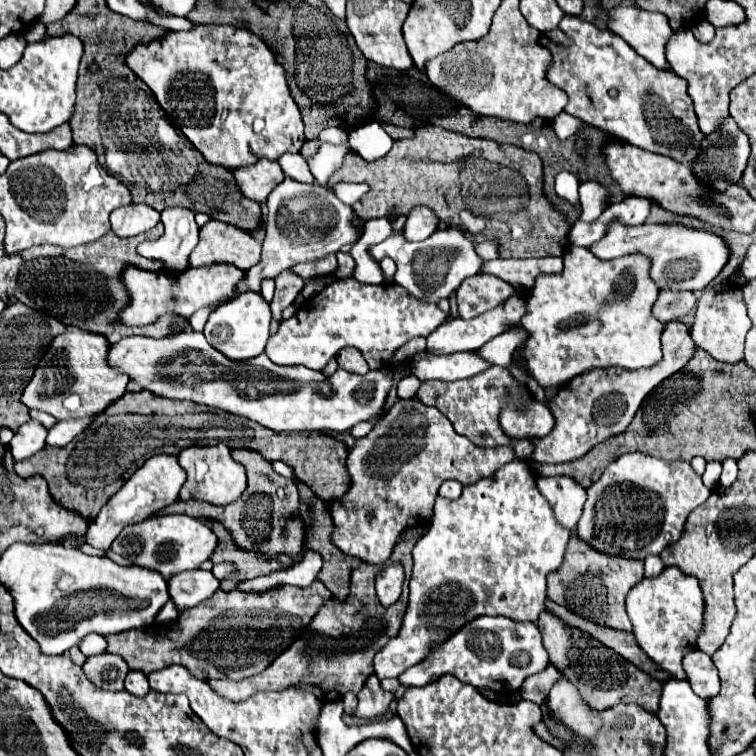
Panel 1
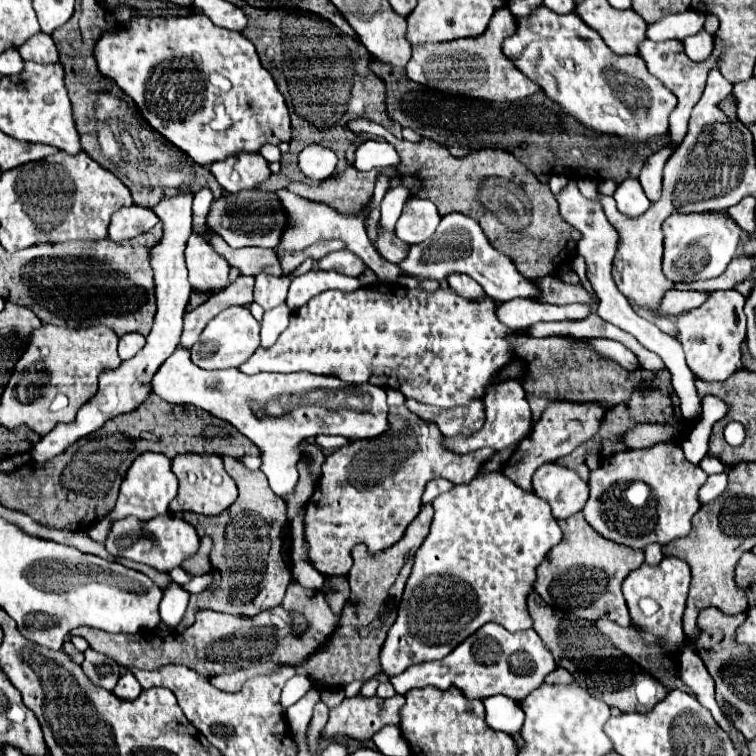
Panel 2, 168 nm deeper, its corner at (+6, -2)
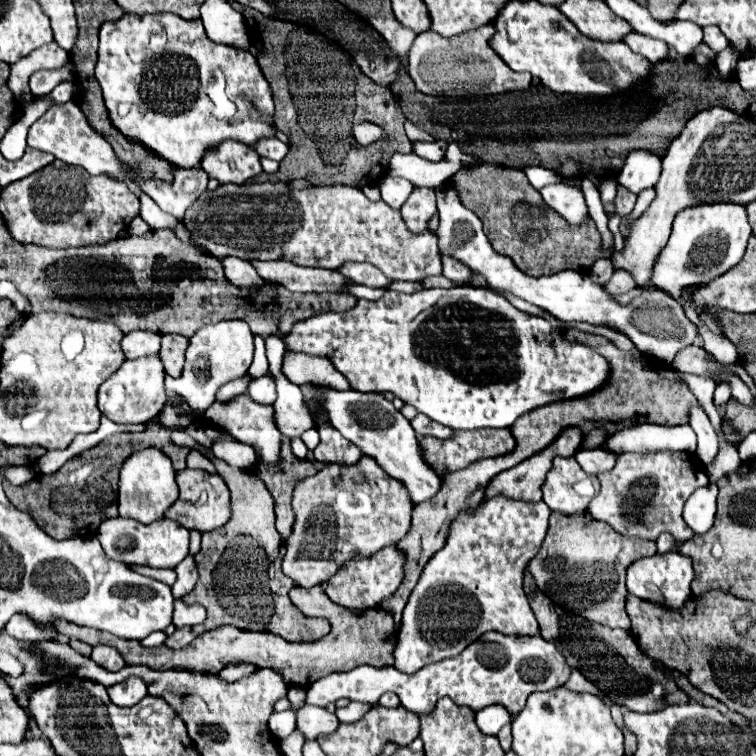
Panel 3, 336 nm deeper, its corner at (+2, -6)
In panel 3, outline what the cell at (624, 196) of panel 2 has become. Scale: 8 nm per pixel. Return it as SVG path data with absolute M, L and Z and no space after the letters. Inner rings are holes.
M632 150L628 156L626 156L626 162L618 174L618 182L622 186L626 186L630 192L642 192L644 188L652 188L656 184L656 180L660 178L660 156L656 156L654 152L650 150Z

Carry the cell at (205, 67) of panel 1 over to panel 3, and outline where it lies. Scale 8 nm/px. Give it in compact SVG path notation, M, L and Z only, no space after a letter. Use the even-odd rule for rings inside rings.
M124 14L120 20L116 22L104 22L102 30L100 30L100 48L98 48L98 64L96 64L96 80L102 86L102 94L104 94L104 102L110 114L110 122L132 142L142 144L144 148L148 148L150 152L154 152L158 158L174 164L174 166L182 166L182 168L190 168L200 164L204 152L208 146L220 144L224 140L238 140L244 142L248 146L256 144L256 140L260 138L270 138L276 134L276 126L272 122L274 116L274 100L272 100L272 92L268 82L264 80L262 70L258 68L256 58L250 52L242 52L236 50L232 46L224 46L224 44L216 44L212 42L202 26L202 20L184 20L176 14Z

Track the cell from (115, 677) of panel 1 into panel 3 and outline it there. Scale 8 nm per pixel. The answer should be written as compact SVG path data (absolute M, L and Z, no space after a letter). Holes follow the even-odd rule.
M106 644L96 646L96 648L92 650L92 660L94 660L96 664L100 664L102 668L112 670L112 672L116 672L116 670L120 670L120 668L126 666L126 662L124 662L124 658L120 656L120 652L118 652L116 648L112 648L112 646L106 646Z

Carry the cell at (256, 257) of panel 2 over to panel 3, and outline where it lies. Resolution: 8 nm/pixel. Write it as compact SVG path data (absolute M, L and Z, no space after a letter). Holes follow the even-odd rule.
M254 260L252 266L266 282L280 284L290 292L316 292L316 294L344 292L344 288L350 284L350 280L336 270L304 268L284 260L276 260L276 262Z

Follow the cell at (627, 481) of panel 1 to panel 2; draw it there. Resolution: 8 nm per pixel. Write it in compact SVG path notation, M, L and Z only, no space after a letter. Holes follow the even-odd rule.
M656 444L648 450L628 450L622 454L614 454L602 460L602 466L598 470L594 470L590 474L590 498L582 508L584 518L588 520L588 524L606 540L612 540L620 546L628 546L634 550L644 550L648 544L668 544L676 538L684 538L690 532L690 520L696 514L696 510L700 508L700 500L696 496L696 492L706 484L706 474L700 466L690 464L684 458L684 452L680 446L672 446L672 444ZM632 482L644 482L650 488L650 498L646 500L646 506L642 508L634 508L628 498L626 498L626 490L630 488Z

